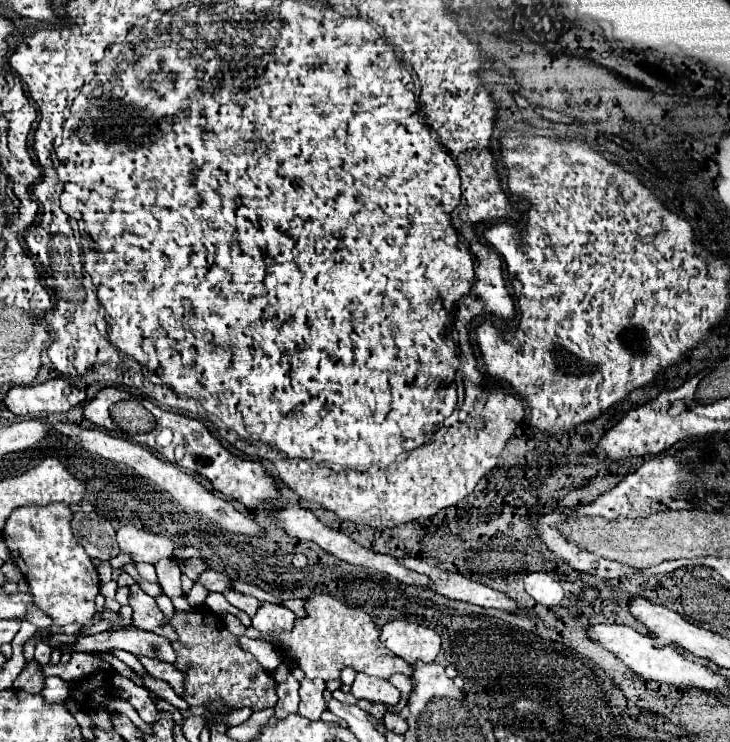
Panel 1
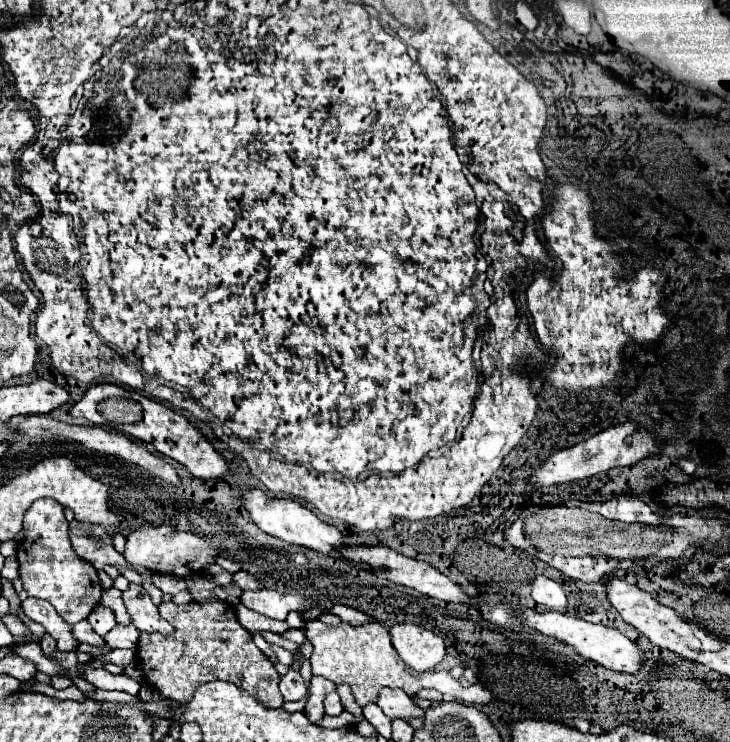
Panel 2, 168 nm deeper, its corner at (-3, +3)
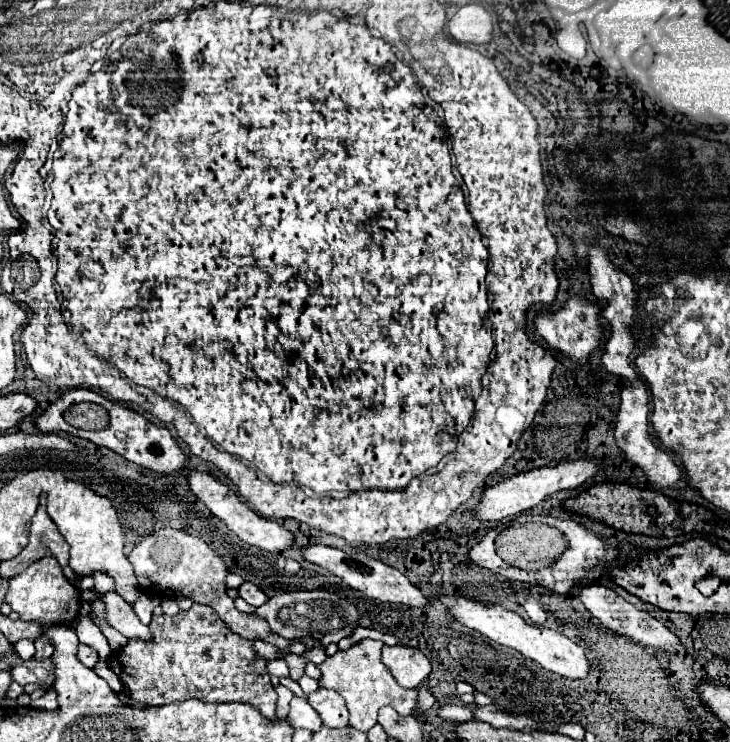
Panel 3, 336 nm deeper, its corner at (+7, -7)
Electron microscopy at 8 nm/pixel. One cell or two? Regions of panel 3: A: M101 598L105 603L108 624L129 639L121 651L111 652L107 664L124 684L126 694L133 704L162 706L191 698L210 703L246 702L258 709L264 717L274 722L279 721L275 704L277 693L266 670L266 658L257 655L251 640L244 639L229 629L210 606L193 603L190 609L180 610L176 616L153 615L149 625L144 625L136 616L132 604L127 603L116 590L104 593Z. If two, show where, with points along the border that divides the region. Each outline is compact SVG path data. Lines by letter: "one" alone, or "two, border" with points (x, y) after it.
A: two, border (148, 625), (147, 627), (152, 636), (151, 641), (134, 637), (129, 639)

